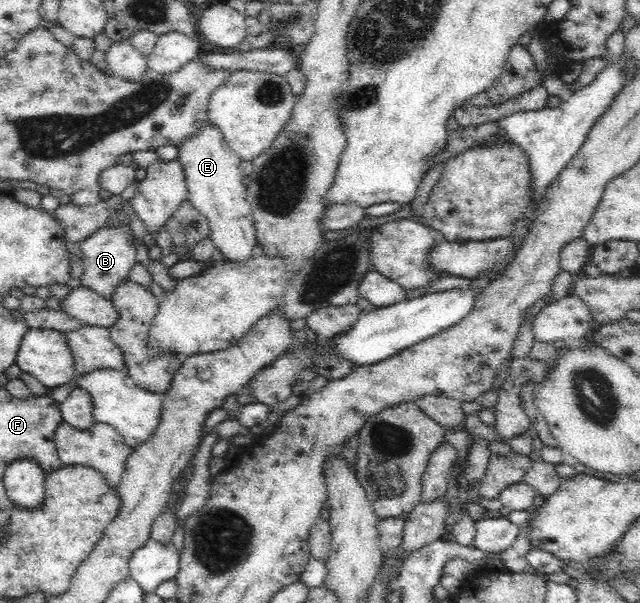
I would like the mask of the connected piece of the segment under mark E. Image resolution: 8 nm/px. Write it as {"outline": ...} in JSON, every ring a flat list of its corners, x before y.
{"outline":[[207,121,204,129,178,146,176,160,185,177,187,200,209,221,210,238,215,248,223,252,229,262,238,265,249,262,249,258,253,258,253,246,258,240,255,240,254,220,249,218,252,208,249,208,247,187,241,179,241,158,229,148,223,133]]}

